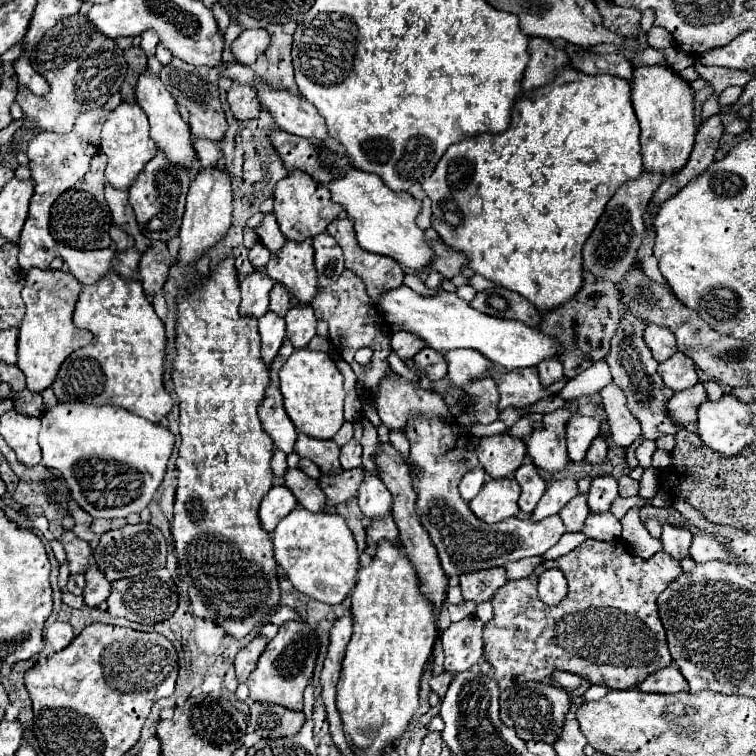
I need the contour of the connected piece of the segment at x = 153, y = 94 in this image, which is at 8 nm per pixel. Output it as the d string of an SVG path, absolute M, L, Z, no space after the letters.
M145 69L137 79L135 97L137 97L137 103L141 105L141 109L145 111L145 115L149 117L151 139L157 143L157 147L161 151L165 151L165 155L169 155L171 163L179 163L179 167L191 169L191 163L197 157L193 151L193 145L191 145L191 131L189 131L189 125L181 119L181 115L177 111L177 101L167 91L167 87L159 81L159 77L151 75L151 71Z

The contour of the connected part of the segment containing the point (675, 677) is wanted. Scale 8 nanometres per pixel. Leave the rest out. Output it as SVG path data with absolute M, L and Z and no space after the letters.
M669 665L653 675L649 675L643 683L635 685L635 689L643 693L677 693L677 691L687 691L685 677L681 675L677 665Z

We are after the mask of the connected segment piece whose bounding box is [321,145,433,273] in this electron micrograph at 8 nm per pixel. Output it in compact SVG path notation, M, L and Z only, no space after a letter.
M325 145L321 147L321 153L329 165L335 165L345 171L345 177L327 183L327 187L331 191L331 199L343 205L343 209L349 213L349 219L355 221L359 245L369 253L387 255L399 261L401 265L413 269L415 273L427 271L433 261L433 249L427 245L423 229L419 229L415 223L417 215L421 213L421 201L417 201L409 193L395 193L387 189L385 183L381 183L381 177L355 169L349 163L347 155L339 155Z

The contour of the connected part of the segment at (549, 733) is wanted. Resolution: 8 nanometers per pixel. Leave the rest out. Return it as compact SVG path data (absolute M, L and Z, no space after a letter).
M527 681L501 691L501 719L507 727L513 727L523 741L545 741L553 745L561 733L565 711L569 711L569 695L565 689L549 685L547 681Z

